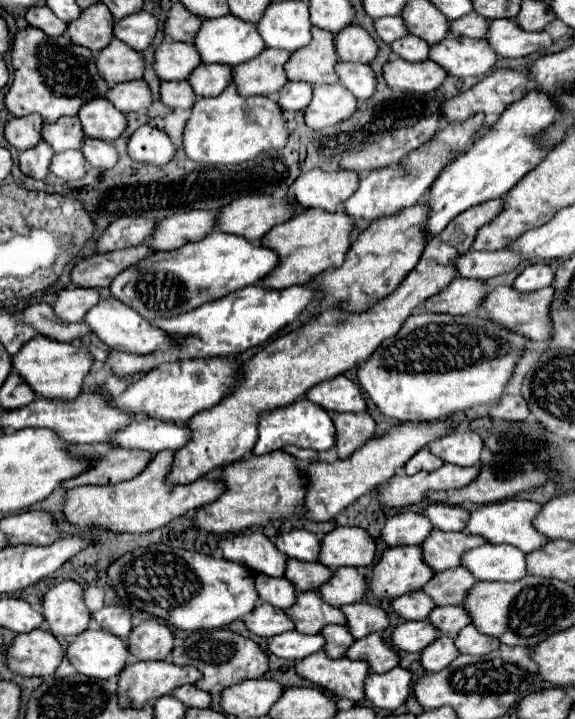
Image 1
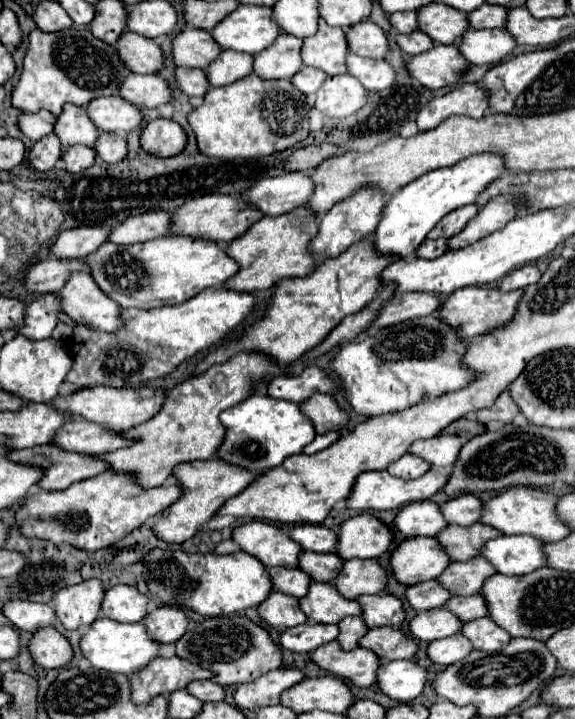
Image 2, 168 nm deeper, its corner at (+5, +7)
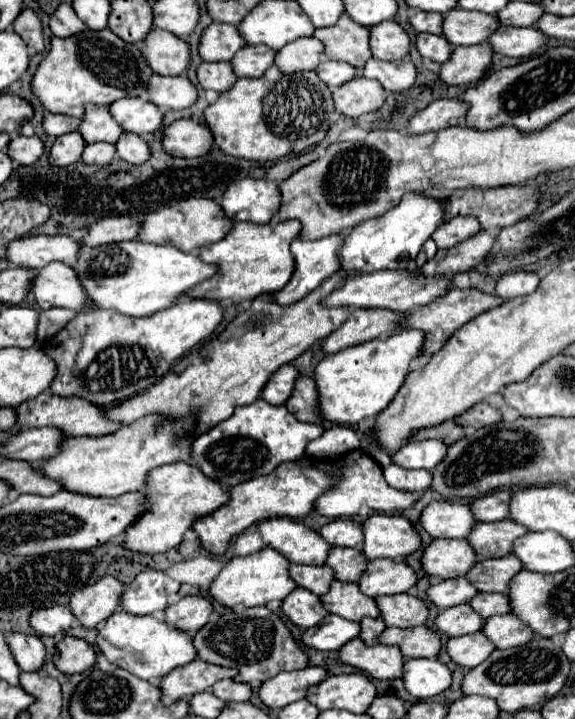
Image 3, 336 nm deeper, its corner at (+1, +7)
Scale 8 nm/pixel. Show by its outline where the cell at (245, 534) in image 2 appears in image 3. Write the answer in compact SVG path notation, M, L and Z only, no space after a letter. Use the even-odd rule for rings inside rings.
M278 517L258 525L258 533L266 547L280 551L290 563L324 565L330 545L300 521Z

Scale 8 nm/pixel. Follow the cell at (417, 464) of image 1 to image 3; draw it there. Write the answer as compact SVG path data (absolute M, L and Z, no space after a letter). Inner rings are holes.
M396 463L384 467L384 477L388 485L404 491L422 491L432 483L432 473L428 469L406 469Z

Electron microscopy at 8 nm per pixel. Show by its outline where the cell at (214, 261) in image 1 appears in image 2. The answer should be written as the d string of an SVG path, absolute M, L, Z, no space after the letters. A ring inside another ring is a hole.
M164 235L138 245L116 245L106 243L84 257L90 267L90 275L96 285L112 297L120 307L156 309L164 305L180 305L192 299L196 293L208 287L220 287L232 275L238 265L226 251L212 241Z

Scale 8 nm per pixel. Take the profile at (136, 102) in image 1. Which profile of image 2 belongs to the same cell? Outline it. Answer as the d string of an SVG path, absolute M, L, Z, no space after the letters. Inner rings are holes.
M136 75L124 79L120 87L120 97L138 107L160 107L172 101L172 89L160 75Z

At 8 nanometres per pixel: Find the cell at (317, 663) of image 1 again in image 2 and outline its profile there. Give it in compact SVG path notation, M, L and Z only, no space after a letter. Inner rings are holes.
M330 641L312 651L310 657L318 667L344 681L350 681L356 687L370 687L376 683L376 669L380 667L380 659L370 649L356 647L352 651L344 651L338 641Z

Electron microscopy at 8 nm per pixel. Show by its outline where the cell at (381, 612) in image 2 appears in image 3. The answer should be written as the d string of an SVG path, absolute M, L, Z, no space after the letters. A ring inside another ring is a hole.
M408 593L376 597L376 605L386 627L418 627L428 617L428 607L424 601Z

